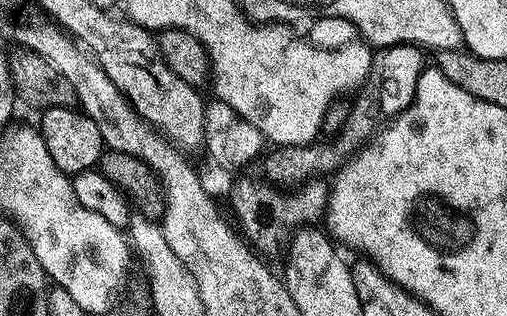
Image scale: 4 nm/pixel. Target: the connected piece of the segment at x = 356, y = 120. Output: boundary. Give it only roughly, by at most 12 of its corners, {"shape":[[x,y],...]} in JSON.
{"shape":[[389,48],[372,51],[369,74],[332,144],[272,147],[272,183],[330,177],[384,123],[381,82]]}

